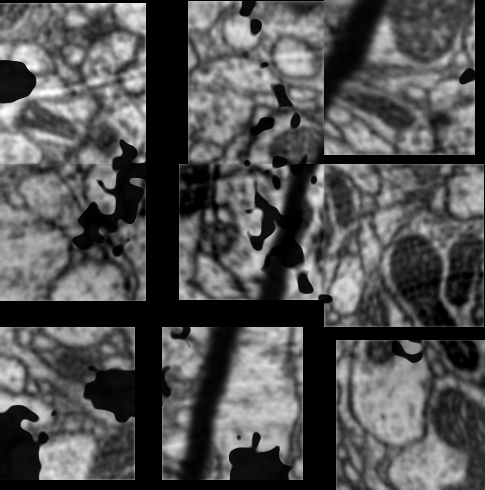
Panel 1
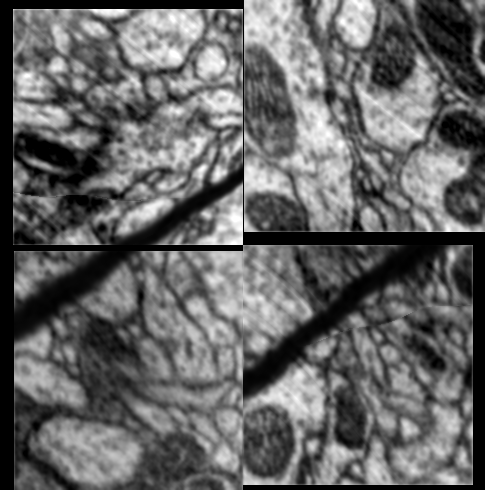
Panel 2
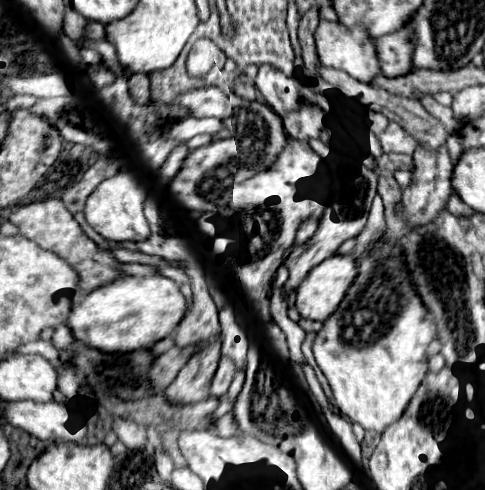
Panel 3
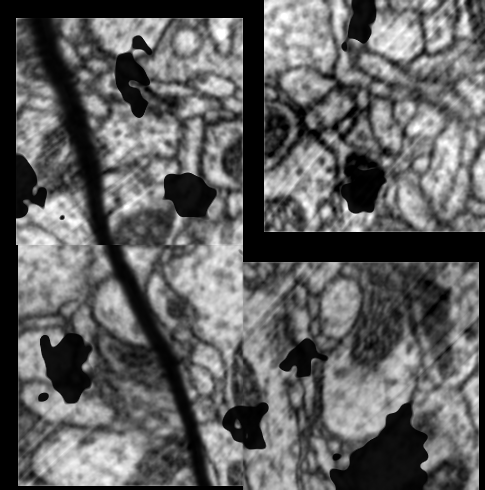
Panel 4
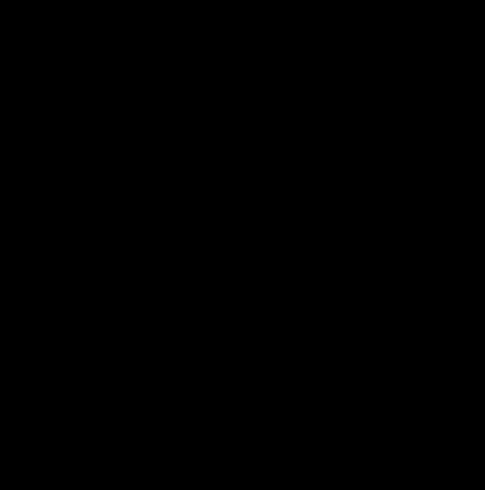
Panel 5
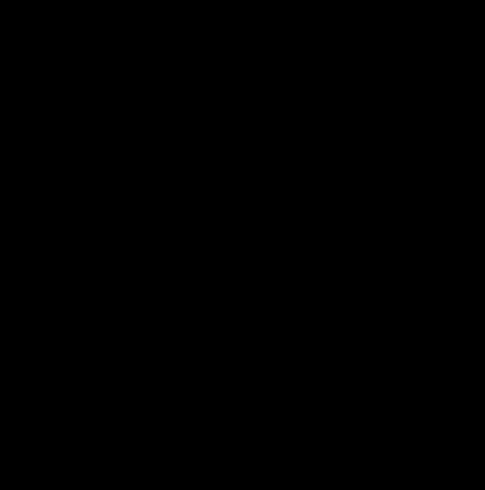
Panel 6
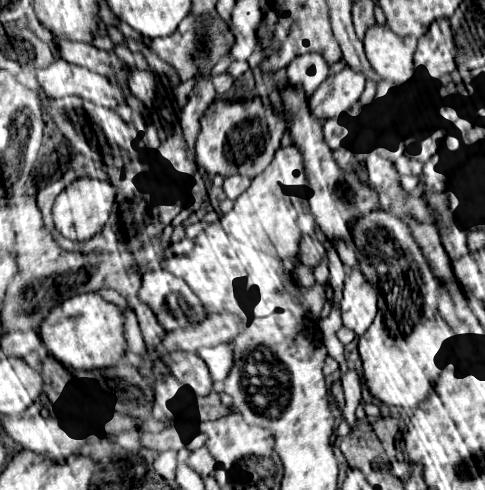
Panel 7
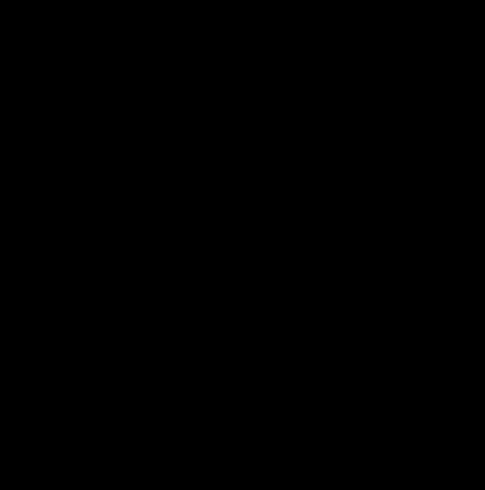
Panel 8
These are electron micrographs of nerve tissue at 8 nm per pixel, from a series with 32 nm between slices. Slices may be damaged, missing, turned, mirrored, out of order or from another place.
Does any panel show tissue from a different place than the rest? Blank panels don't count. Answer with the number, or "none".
none

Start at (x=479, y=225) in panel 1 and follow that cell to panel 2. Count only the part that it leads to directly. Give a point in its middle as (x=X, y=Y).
(x=461, y=22)

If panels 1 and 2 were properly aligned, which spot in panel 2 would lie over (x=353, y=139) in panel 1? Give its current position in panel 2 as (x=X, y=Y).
(x=392, y=378)

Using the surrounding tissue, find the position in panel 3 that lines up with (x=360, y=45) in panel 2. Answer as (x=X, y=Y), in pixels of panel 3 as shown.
(x=322, y=314)

